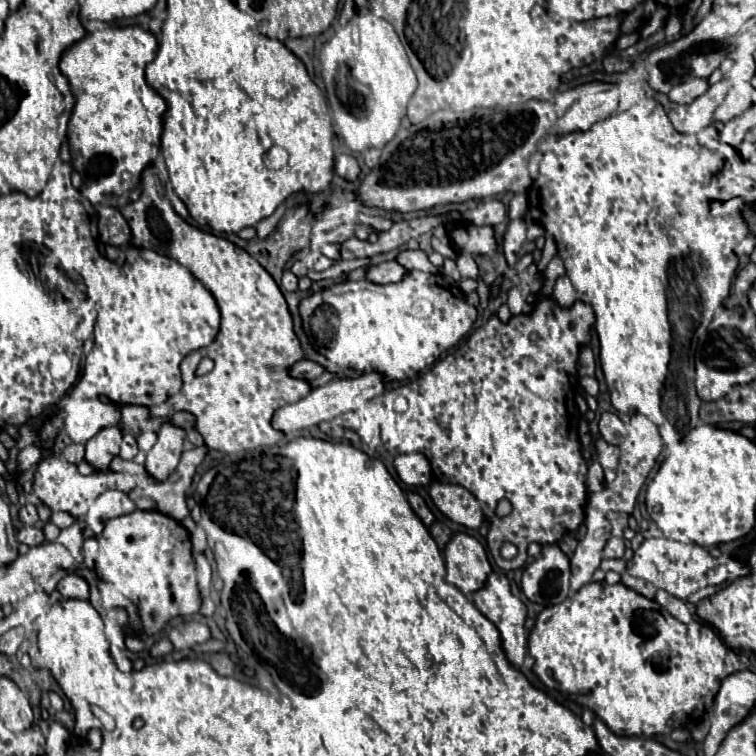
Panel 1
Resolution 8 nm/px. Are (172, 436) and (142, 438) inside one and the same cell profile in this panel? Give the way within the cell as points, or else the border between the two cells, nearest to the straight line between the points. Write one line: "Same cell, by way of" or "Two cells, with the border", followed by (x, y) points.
Two cells, with the border (147, 453), (155, 446), (155, 442), (159, 438), (157, 429)

